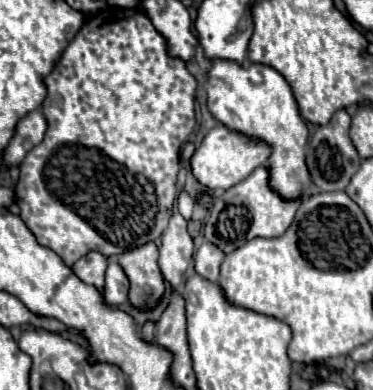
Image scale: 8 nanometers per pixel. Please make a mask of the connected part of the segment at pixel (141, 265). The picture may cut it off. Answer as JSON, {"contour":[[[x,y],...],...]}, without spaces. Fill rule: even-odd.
{"contour":[[[146,242],[146,246],[128,250],[118,256],[118,262],[130,280],[130,302],[140,310],[154,308],[164,294],[164,278],[158,268],[156,244]]]}

